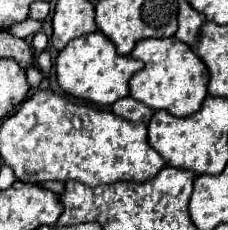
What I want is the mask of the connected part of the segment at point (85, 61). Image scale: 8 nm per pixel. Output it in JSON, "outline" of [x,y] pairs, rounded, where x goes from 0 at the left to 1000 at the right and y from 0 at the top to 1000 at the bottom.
{"outline":[[[439,135],[316,170],[316,187],[298,187],[298,213],[272,213],[246,248],[254,370],[298,413],[395,439],[412,457],[491,457],[518,430],[544,430],[561,413],[561,352],[614,291],[614,265],[518,239],[500,187],[474,178],[474,161],[456,161]]]}

